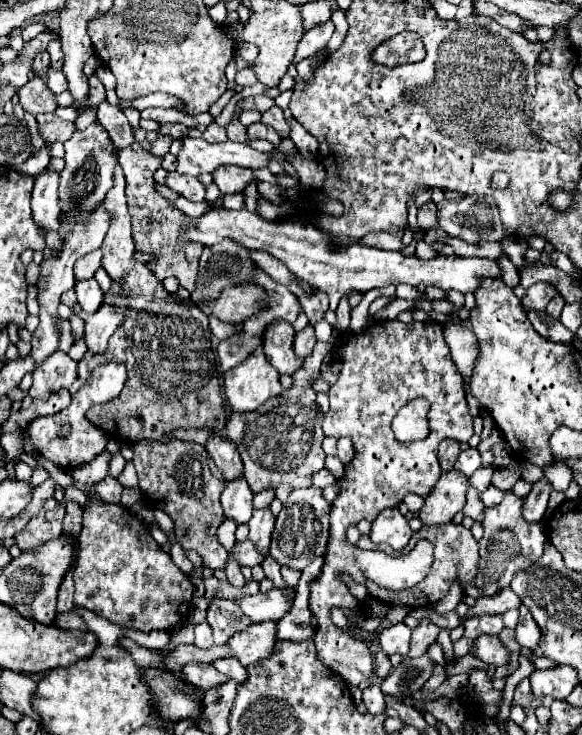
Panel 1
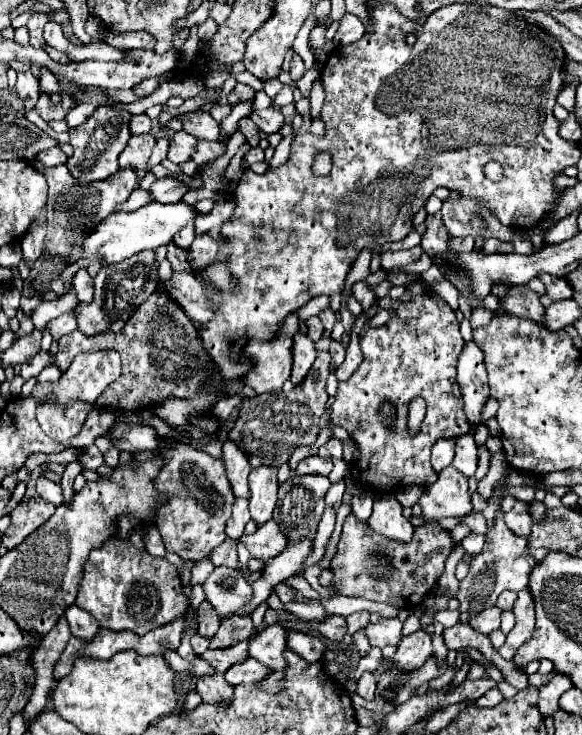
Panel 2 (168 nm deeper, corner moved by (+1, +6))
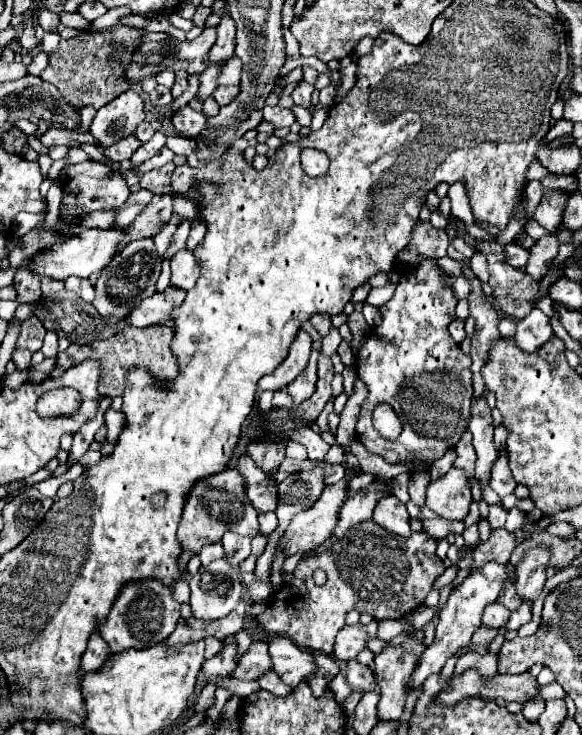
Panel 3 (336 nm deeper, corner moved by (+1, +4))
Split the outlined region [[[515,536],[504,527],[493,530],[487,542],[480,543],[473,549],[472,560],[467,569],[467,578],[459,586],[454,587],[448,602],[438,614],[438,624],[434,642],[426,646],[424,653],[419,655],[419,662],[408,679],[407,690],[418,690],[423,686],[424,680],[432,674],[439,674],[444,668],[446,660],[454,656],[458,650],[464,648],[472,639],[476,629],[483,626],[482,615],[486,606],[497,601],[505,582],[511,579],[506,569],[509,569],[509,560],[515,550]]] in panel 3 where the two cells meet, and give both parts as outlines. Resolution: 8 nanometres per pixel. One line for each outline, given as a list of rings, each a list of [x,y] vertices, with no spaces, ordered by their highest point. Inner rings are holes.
[[[504,527],[493,530],[487,542],[480,543],[472,550],[472,560],[467,573],[473,574],[481,570],[481,567],[490,561],[508,565],[512,551],[515,550],[515,544],[515,536]]]
[[[494,561],[487,562],[484,567],[481,567],[481,570],[468,574],[459,586],[454,587],[449,595],[448,602],[438,614],[434,642],[426,646],[424,653],[419,655],[416,669],[413,670],[411,678],[408,679],[408,691],[418,690],[423,686],[424,680],[432,674],[439,674],[444,668],[446,660],[454,656],[458,650],[464,648],[471,641],[476,629],[483,626],[482,615],[484,609],[497,601],[505,582],[511,579],[511,572],[508,576],[506,569],[509,569],[508,565],[502,565]]]

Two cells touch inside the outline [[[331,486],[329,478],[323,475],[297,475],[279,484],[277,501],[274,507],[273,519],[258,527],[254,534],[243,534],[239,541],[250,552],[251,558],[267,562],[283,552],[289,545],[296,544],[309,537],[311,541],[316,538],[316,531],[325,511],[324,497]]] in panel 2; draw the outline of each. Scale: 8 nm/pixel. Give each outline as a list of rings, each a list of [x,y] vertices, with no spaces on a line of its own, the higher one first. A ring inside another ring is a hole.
[[[297,475],[279,484],[277,501],[274,507],[273,519],[287,537],[288,545],[293,545],[309,537],[316,538],[316,531],[325,511],[324,497],[331,486],[329,478],[323,475]]]
[[[274,519],[260,525],[254,534],[249,536],[243,534],[239,541],[248,549],[252,559],[261,560],[262,562],[274,558],[289,546],[287,537],[285,537],[284,532]]]

